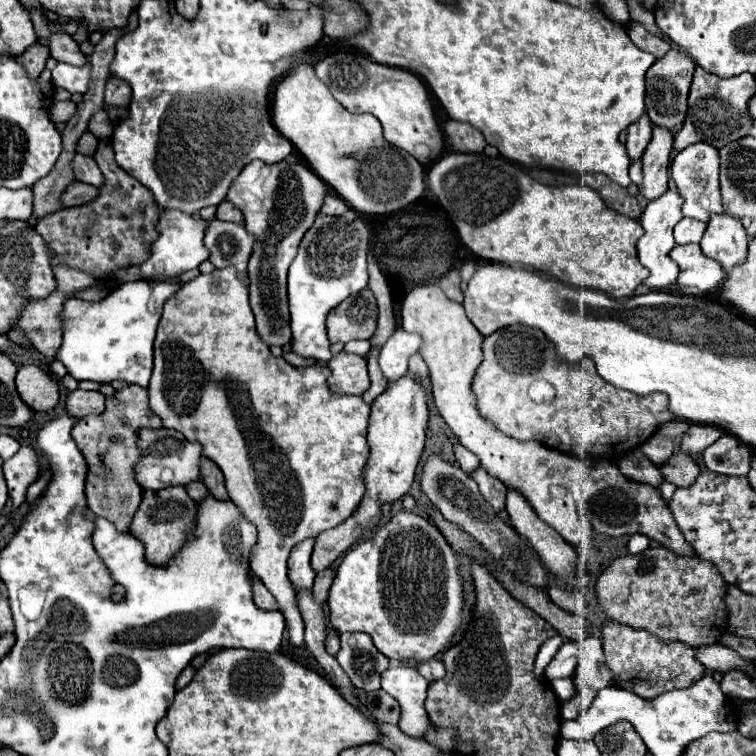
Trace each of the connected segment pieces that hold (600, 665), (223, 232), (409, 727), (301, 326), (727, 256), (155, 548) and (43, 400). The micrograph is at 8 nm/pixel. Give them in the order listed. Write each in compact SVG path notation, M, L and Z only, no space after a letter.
M587 636L581 644L581 654L579 654L579 664L573 675L576 693L591 686L595 690L601 690L605 686L611 684L611 674L605 668L605 660L603 660L603 648L601 648L601 640L599 636Z
M211 220L203 242L209 250L209 262L215 268L233 264L239 272L247 272L247 260L251 256L253 238L249 238L243 224Z
M389 666L381 676L381 688L401 706L401 732L411 738L423 738L429 716L423 708L429 682L411 666Z
M319 214L303 236L299 252L289 266L289 308L293 330L293 352L317 362L331 360L331 342L325 332L327 314L347 296L367 286L367 240L369 230L359 218Z
M715 214L707 222L701 250L705 256L717 260L723 270L729 270L735 264L741 264L747 256L747 232L737 218Z
M183 486L161 488L159 492L145 490L143 500L131 522L131 536L135 536L145 546L145 558L153 566L167 566L173 556L183 548L197 520L197 502L189 498Z
M21 366L15 378L21 400L33 412L47 412L59 402L59 386L39 366Z

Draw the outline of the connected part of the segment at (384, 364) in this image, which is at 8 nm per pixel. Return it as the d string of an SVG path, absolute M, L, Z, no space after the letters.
M397 328L391 338L383 344L379 354L379 368L387 382L399 380L407 374L407 360L421 346L421 338L417 334L409 334L403 328Z

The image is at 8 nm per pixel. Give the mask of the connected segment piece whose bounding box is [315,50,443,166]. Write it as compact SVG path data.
M341 50L329 54L327 58L315 64L315 72L319 80L323 80L333 92L335 100L341 102L349 112L373 114L381 122L385 140L389 144L407 150L423 166L431 164L441 154L443 134L435 122L427 88L415 74L371 62L355 50Z

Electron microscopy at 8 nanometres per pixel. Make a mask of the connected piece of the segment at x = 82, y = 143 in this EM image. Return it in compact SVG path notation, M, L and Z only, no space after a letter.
M85 132L81 138L79 138L79 144L77 144L77 152L79 154L89 154L93 156L97 152L97 146L99 146L99 140L91 134L91 132Z

